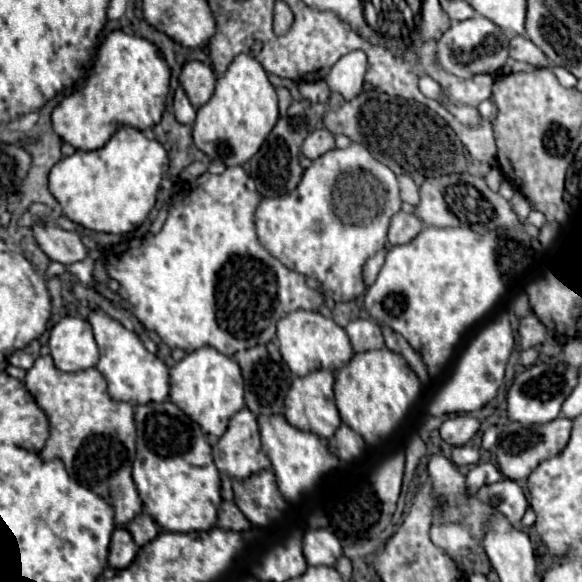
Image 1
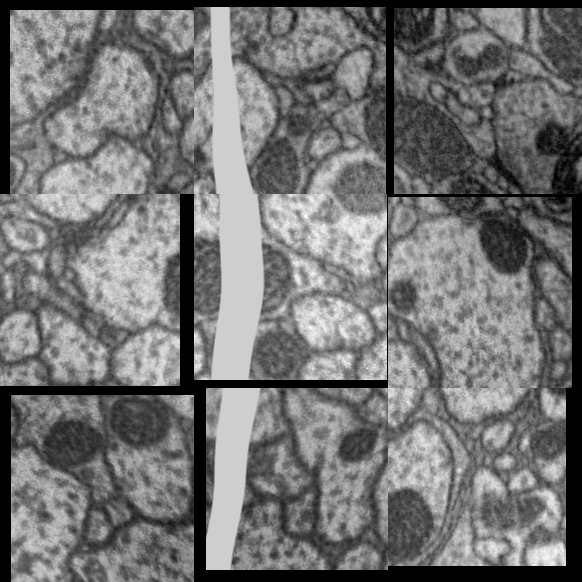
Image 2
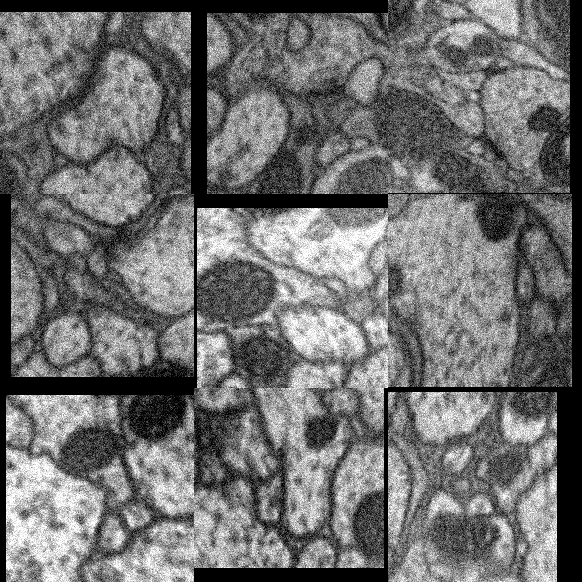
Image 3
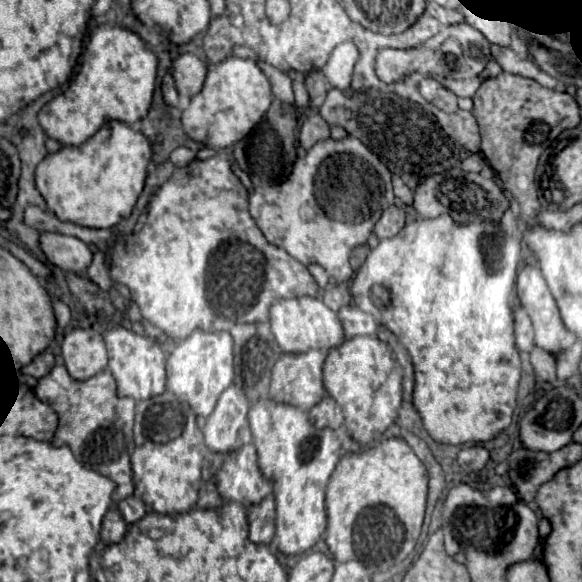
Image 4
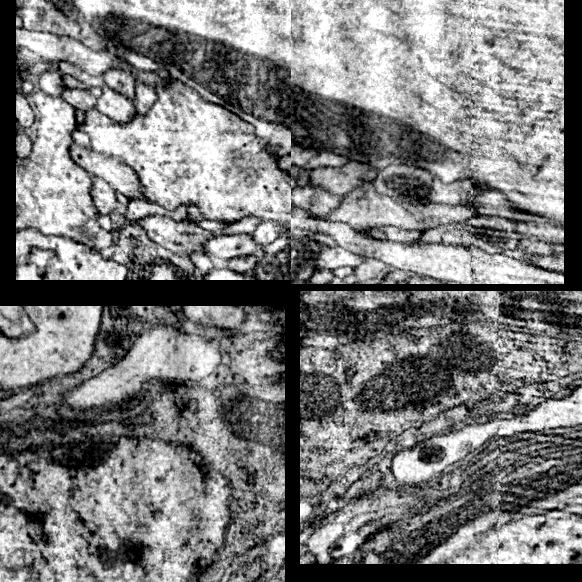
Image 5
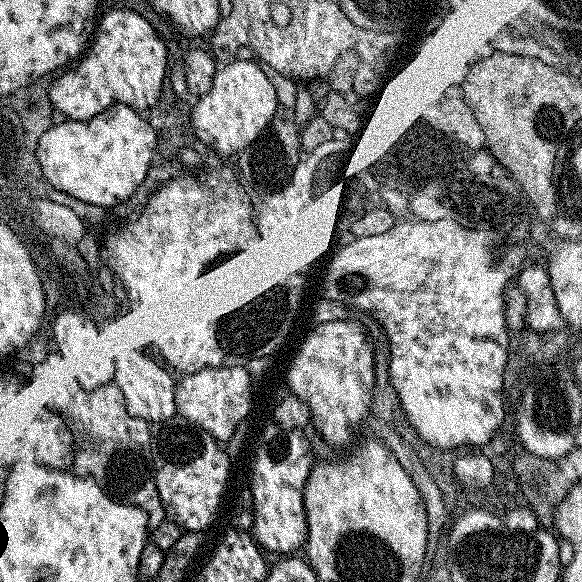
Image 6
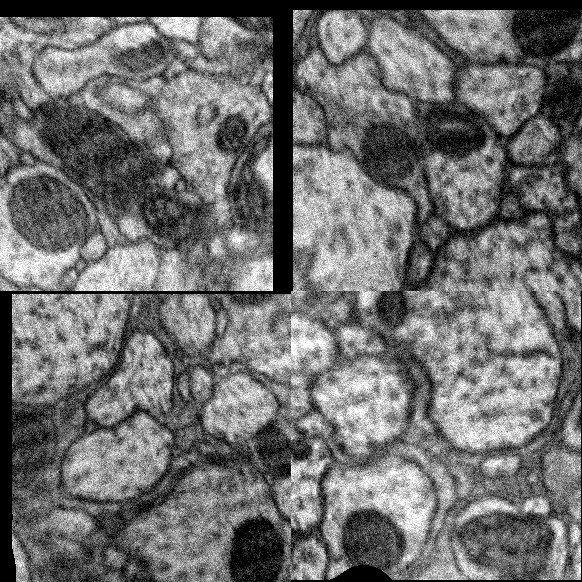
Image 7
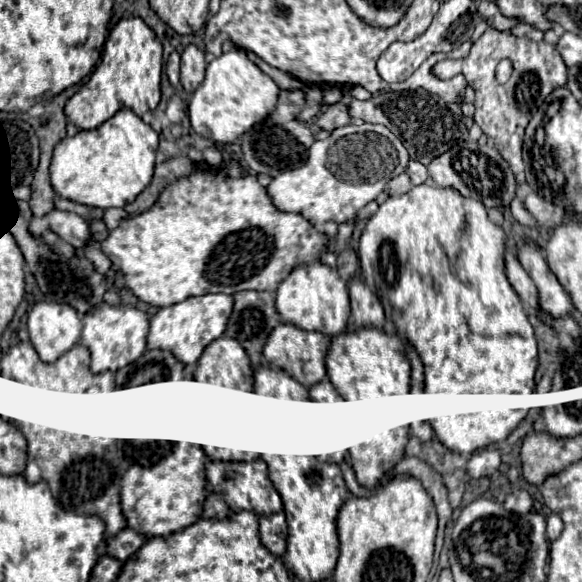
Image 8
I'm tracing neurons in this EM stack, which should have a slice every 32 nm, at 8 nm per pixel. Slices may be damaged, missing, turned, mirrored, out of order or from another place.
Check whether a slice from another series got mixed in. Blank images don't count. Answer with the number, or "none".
5

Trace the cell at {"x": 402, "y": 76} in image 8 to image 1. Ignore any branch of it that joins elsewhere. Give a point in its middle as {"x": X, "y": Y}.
{"x": 477, "y": 46}

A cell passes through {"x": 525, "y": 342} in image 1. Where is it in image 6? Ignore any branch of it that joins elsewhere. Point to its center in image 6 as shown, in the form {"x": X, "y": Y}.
{"x": 531, "y": 341}

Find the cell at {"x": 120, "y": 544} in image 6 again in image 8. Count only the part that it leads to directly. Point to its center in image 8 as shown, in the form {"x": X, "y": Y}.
{"x": 8, "y": 574}

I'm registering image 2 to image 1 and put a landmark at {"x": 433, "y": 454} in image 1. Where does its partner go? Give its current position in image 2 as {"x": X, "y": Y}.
{"x": 477, "y": 464}

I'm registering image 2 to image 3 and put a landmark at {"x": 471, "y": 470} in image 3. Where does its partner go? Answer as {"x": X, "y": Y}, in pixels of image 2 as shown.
{"x": 512, "y": 447}

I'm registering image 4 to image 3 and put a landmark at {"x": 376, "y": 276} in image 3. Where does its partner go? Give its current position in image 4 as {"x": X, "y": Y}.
{"x": 356, "y": 272}

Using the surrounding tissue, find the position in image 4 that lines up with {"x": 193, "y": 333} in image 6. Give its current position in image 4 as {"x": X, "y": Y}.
{"x": 182, "y": 295}

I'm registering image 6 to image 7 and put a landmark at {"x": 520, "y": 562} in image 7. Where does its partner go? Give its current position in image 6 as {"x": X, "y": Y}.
{"x": 509, "y": 578}

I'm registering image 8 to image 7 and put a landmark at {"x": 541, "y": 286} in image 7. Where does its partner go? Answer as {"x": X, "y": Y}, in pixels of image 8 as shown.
{"x": 241, "y": 577}

